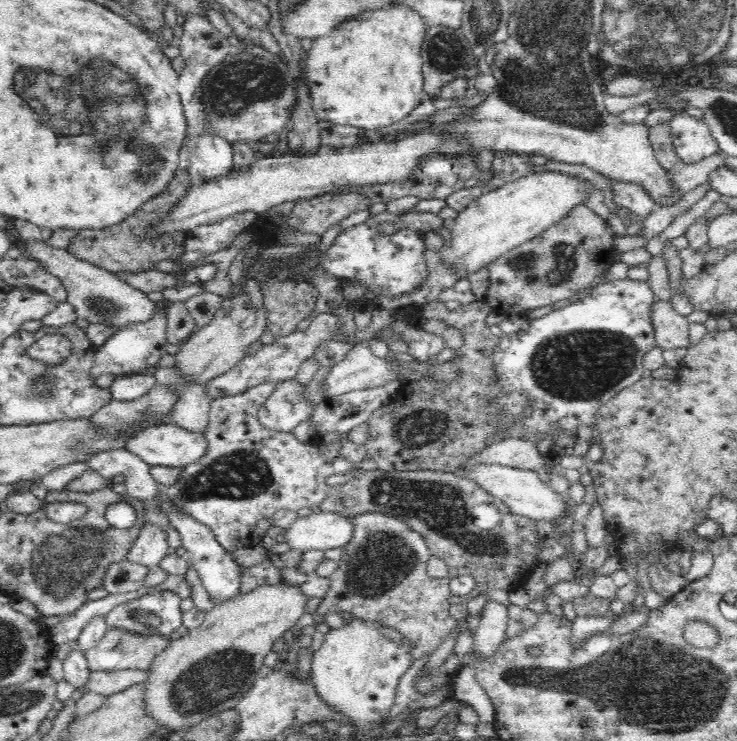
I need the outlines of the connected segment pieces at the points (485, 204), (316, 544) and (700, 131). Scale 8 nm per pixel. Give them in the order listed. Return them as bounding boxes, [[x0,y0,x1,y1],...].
[[440,169,598,274],[284,512,352,551],[671,114,721,164]]

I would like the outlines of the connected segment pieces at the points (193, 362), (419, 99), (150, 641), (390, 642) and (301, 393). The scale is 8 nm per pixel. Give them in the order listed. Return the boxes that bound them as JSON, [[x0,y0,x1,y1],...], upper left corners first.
[[175,292,270,381],[305,3,426,132],[84,631,170,673],[310,615,416,722],[258,377,316,433]]

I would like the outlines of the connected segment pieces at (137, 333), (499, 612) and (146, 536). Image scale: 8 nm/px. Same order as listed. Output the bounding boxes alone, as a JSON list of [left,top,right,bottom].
[[87,311,168,381],[473,600,508,656],[127,522,172,568]]

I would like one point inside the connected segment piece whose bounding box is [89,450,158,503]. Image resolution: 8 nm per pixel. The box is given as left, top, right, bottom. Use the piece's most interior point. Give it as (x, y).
(140, 485)

